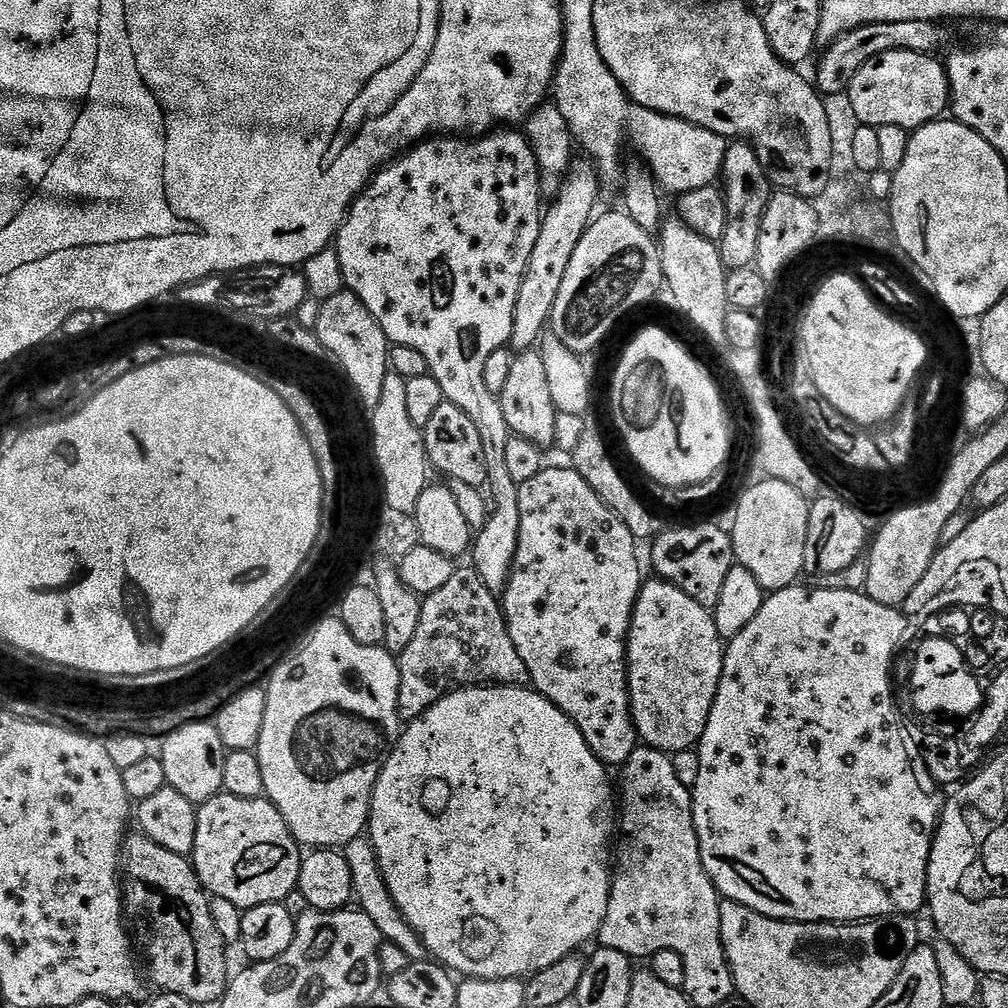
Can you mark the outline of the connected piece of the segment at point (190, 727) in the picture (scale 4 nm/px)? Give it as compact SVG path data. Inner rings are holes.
M215 723L182 724L173 727L168 734L164 745L158 749L162 766L166 766L168 787L178 790L178 794L190 798L190 802L197 806L205 804L210 798L221 795L222 766L226 749L222 738L218 738Z

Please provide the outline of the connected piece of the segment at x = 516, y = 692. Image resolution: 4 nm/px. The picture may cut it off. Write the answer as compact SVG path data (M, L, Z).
M510 686L459 688L456 692L450 693L449 696L443 696L441 700L434 702L434 706L430 706L430 710L426 710L426 714L422 714L422 718L411 721L401 731L400 741L394 746L394 750L382 766L380 777L374 786L366 836L376 852L376 865L380 868L388 892L394 898L397 912L401 912L408 925L416 931L421 943L424 944L424 949L435 963L444 965L445 968L459 974L461 977L473 980L523 981L525 978L534 977L542 970L554 966L554 962L562 962L562 958L579 953L583 944L588 944L591 940L595 941L599 937L600 927L606 918L606 910L610 902L614 871L614 833L618 828L618 796L614 791L613 777L611 780L608 777L608 772L609 769L596 757L594 750L590 750L586 738L582 738L582 730L578 730L578 726L574 726L574 722L570 718L566 718L566 714L562 714L562 710L558 710L558 706L554 706L554 702L550 702L541 692L537 692L531 686L522 688L511 688Z

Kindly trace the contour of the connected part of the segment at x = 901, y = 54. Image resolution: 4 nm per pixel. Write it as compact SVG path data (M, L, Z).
M890 50L870 58L850 82L846 93L848 104L859 123L875 129L902 126L915 130L932 120L939 120L949 111L948 74L935 55L910 50Z

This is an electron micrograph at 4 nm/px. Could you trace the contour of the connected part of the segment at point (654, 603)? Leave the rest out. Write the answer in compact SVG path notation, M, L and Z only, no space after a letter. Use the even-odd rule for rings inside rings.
M659 578L651 579L640 585L640 597L636 599L628 631L628 697L637 737L647 747L675 754L695 749L706 730L718 682L722 682L726 642L718 634L709 609L678 590L678 586Z

